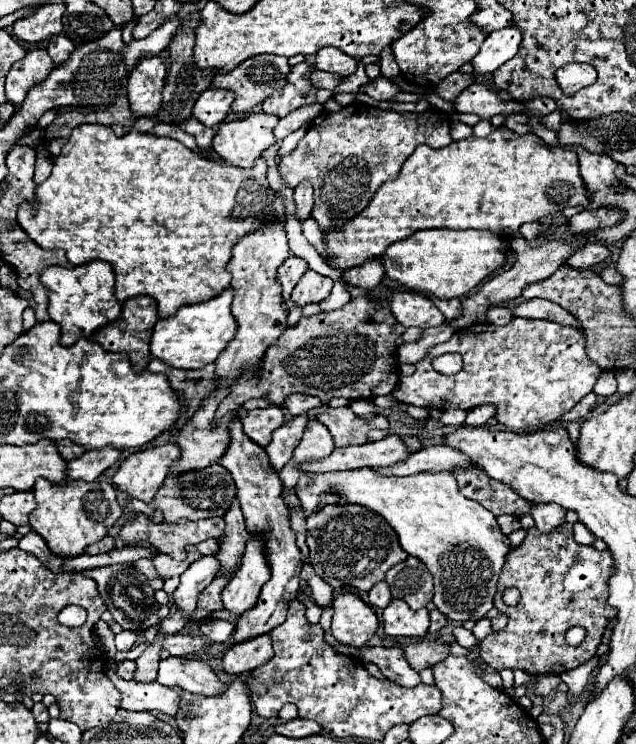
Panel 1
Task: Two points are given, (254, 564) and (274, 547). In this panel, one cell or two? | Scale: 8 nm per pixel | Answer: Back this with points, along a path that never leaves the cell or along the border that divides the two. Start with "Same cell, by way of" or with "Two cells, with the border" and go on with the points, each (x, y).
Two cells, with the border (239, 616), (243, 616), (243, 613), (255, 608), (263, 585), (271, 578), (269, 564), (263, 549), (262, 537), (250, 535)

